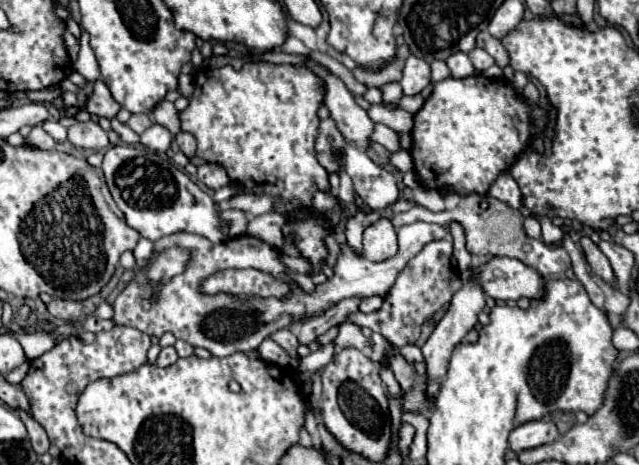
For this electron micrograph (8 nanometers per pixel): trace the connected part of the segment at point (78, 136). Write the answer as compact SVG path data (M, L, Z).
M93 121L87 123L75 123L67 129L67 139L77 145L77 147L85 147L85 149L105 149L109 147L109 139L107 133Z

